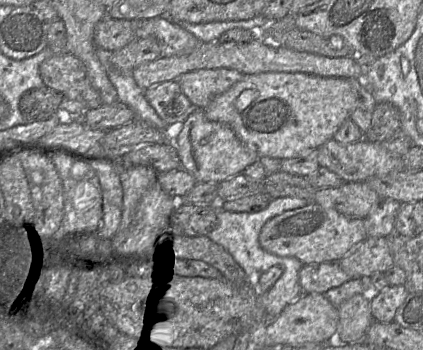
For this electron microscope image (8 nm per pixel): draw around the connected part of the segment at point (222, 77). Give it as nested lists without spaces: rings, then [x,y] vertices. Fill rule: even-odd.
[[[229,68],[197,69],[183,74],[178,82],[193,105],[205,108],[219,94],[227,91],[245,75]]]

